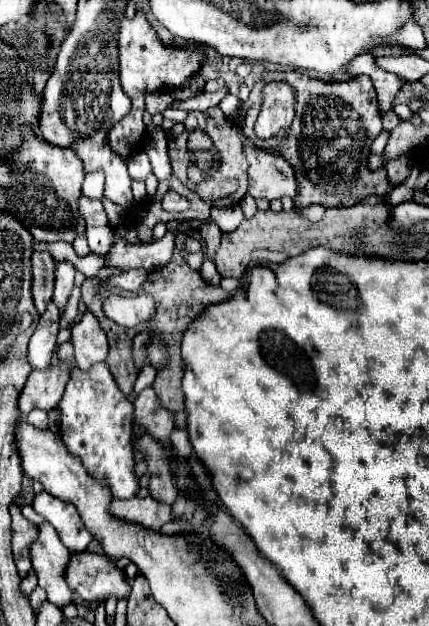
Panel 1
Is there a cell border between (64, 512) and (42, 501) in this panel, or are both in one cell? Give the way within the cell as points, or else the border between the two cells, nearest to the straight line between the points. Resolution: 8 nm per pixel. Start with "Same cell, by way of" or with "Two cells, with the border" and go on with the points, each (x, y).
Same cell, by way of (64, 514), (51, 510)

